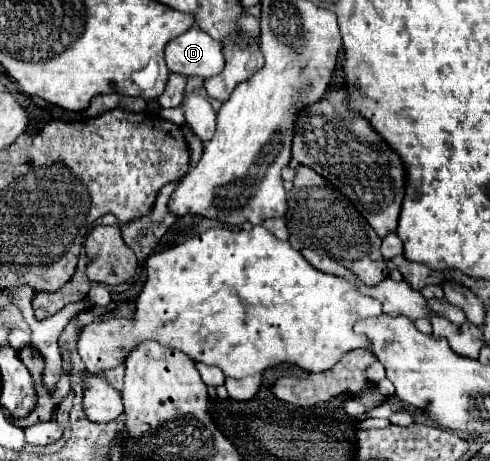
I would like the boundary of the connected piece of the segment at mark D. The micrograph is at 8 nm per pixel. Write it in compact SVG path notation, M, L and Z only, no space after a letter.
M192 27L186 33L174 37L166 45L166 65L170 73L184 77L212 77L224 69L222 45L214 41L206 31Z

